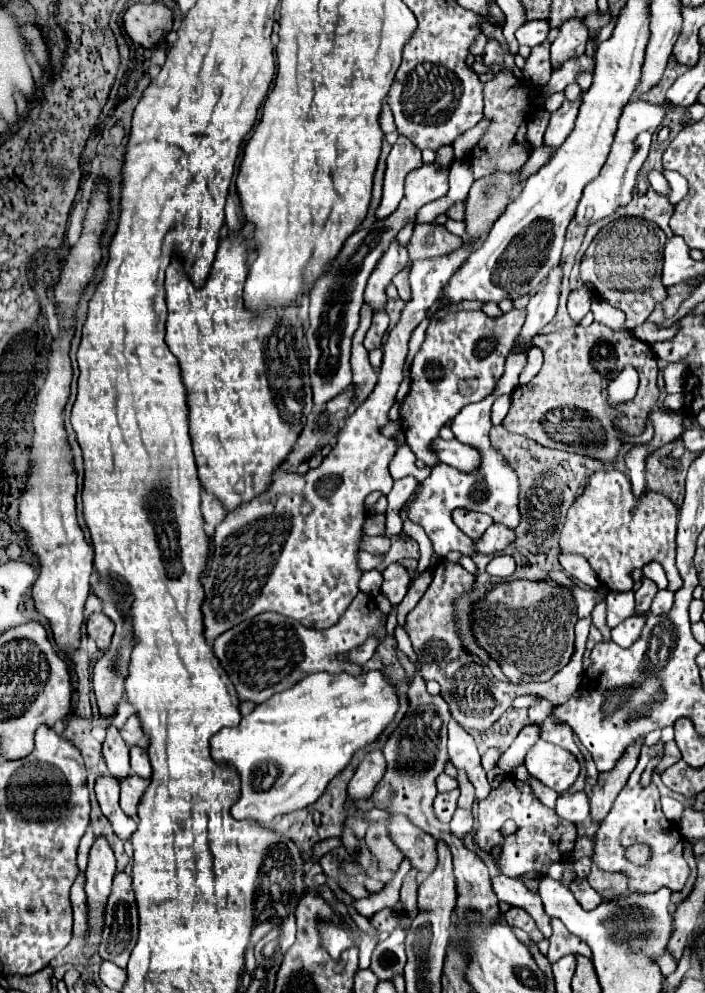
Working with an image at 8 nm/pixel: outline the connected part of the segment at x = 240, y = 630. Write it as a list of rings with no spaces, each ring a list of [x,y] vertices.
[[[358,592],[358,596],[342,614],[338,624],[328,630],[310,630],[298,624],[296,620],[266,612],[220,634],[214,640],[212,650],[214,656],[222,662],[222,668],[226,670],[228,678],[232,680],[240,702],[250,700],[254,704],[262,704],[270,696],[292,688],[308,674],[334,674],[334,662],[338,654],[356,648],[368,638],[368,634],[380,636],[380,630],[386,628],[384,624],[386,622],[382,618],[382,612],[374,604],[374,598],[364,592]]]

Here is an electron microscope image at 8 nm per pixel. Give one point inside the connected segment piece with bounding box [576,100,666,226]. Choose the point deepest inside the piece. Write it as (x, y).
(612, 188)

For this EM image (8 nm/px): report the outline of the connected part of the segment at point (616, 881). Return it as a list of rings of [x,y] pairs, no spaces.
[[[592,866],[592,872],[588,874],[588,884],[602,896],[604,902],[616,900],[618,896],[626,894],[628,888],[628,878],[622,874],[608,874],[598,870],[596,866]]]

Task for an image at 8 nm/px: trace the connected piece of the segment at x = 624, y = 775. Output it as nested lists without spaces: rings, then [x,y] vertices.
[[[638,746],[630,748],[614,770],[602,772],[598,776],[598,782],[590,792],[590,818],[592,818],[592,822],[600,824],[606,818],[606,814],[610,812],[616,796],[626,786],[628,776],[638,762],[638,754],[640,754]]]

